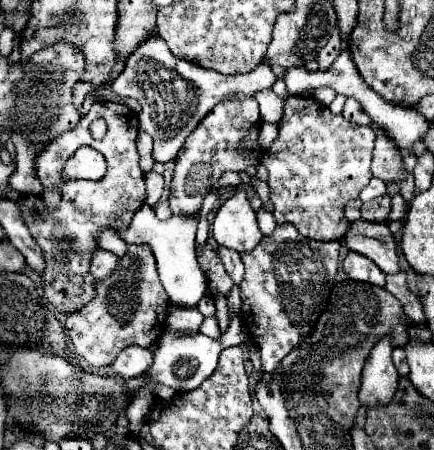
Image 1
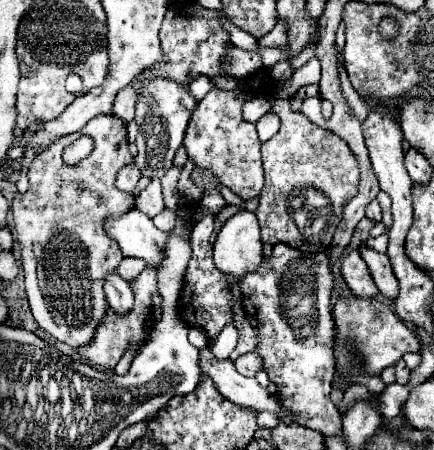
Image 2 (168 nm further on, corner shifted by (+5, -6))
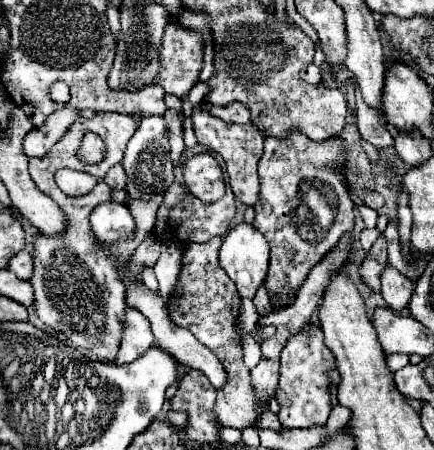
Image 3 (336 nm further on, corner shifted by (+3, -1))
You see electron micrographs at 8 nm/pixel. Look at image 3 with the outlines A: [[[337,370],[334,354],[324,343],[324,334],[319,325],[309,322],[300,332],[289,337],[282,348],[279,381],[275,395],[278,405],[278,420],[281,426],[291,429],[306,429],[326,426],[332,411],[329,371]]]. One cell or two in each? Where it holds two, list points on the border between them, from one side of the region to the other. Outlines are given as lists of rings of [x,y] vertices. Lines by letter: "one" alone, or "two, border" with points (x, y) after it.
A: one

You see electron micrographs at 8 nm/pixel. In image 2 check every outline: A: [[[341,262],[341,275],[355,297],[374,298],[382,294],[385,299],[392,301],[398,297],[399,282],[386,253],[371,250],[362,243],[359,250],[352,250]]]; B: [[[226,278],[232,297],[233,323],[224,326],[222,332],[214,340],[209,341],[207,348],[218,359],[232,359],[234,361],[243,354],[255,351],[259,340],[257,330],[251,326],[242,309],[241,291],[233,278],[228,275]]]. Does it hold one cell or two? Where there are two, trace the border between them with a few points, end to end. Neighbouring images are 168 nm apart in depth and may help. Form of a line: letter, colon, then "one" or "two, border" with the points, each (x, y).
A: two, border (359, 250), (369, 272), (379, 293)
B: two, border (233, 323), (237, 330), (238, 339), (231, 351), (231, 358)

